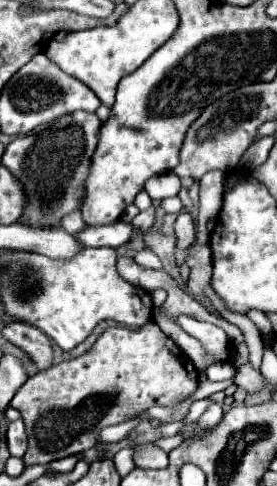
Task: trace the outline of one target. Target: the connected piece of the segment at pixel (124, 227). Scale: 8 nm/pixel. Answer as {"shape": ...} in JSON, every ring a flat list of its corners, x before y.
{"shape":[[117,220,109,226,87,226,79,234,75,234,75,238,83,246,95,246,95,248,111,246,111,248,117,248,117,246,121,246,129,240,131,232,133,232,133,226,129,222]]}

